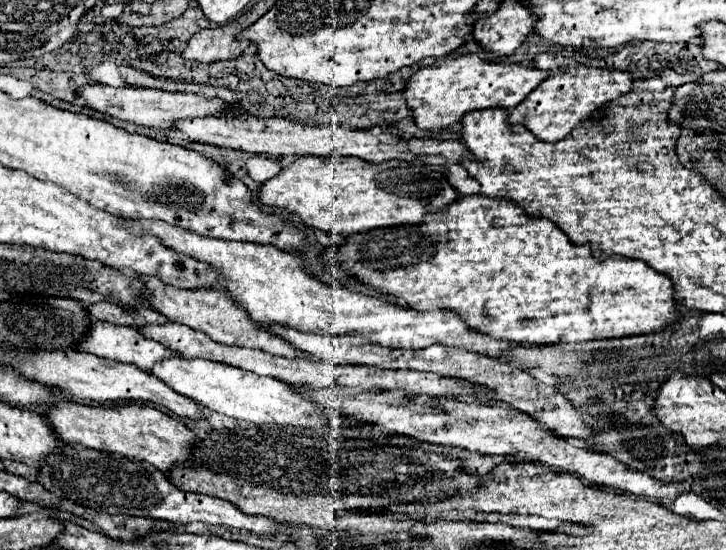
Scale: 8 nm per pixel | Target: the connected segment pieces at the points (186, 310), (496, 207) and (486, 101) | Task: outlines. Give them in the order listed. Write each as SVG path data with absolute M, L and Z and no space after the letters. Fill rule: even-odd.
M138 275L138 279L144 283L144 287L148 291L150 307L154 311L162 313L168 321L176 321L176 323L188 325L196 331L202 331L222 345L262 349L262 351L282 355L282 357L284 355L286 357L304 357L304 353L290 349L290 345L280 341L280 337L272 337L272 333L266 333L266 329L262 329L262 325L256 325L254 321L250 321L250 317L246 317L246 313L242 313L242 309L238 309L238 305L234 305L234 301L230 301L230 297L226 297L226 293L222 293L220 289L202 289L202 287L198 287L198 289L178 289L174 285L160 281L158 277Z
M466 195L460 197L454 205L448 205L446 209L440 209L436 213L426 213L420 225L404 225L404 227L378 227L370 229L366 233L352 233L346 235L344 241L336 247L336 263L342 265L344 273L348 277L354 277L356 281L370 285L376 293L392 295L398 299L400 305L406 305L416 311L430 311L430 309L444 309L454 311L460 315L468 329L490 335L492 339L504 339L514 343L530 343L530 345L556 345L556 343L576 343L576 341L590 341L590 339L612 339L612 337L626 337L626 335L640 335L640 333L652 333L664 325L674 323L680 313L676 311L674 295L670 279L662 277L660 273L654 273L644 261L630 261L626 257L608 257L606 261L596 261L588 249L588 245L574 245L570 239L552 223L546 219L530 219L518 209L516 205L510 205L510 201L498 201L484 195Z
M478 55L444 57L436 59L432 67L418 69L404 87L404 101L412 111L414 123L430 133L442 133L450 125L458 123L466 113L476 109L514 109L526 95L536 89L548 71L526 67L526 65L506 65L506 63L484 63Z

